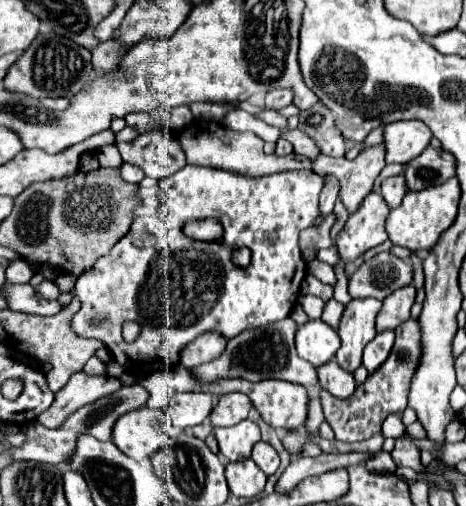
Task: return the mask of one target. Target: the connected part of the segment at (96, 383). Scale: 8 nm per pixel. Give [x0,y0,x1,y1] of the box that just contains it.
[37,372,121,428]

